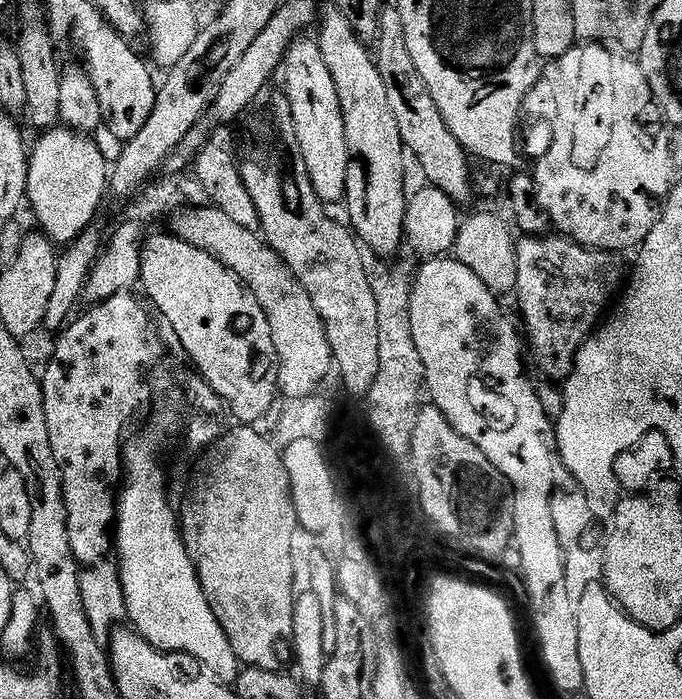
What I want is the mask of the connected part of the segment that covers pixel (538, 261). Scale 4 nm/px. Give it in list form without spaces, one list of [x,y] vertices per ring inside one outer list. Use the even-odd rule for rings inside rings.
[[[559,234],[521,235],[515,241],[515,250],[517,282],[514,298],[524,319],[522,336],[526,341],[527,355],[531,363],[532,360],[536,363],[541,372],[539,375],[545,381],[563,382],[576,365],[578,350],[601,323],[621,287],[621,257],[615,252],[583,248]]]

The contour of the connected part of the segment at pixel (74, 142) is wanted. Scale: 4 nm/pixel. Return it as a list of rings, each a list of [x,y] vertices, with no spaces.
[[[55,126],[43,131],[36,144],[33,143],[28,160],[28,195],[27,207],[32,207],[36,220],[40,223],[39,231],[47,236],[57,246],[67,246],[80,235],[93,222],[100,203],[104,200],[104,194],[109,191],[109,167],[108,162],[102,158],[95,139],[85,133],[71,130],[65,126]]]

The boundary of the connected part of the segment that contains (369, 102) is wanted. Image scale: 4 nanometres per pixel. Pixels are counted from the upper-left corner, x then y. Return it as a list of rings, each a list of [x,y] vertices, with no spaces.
[[[331,2],[325,3],[318,12],[320,33],[314,36],[322,50],[322,62],[326,62],[326,70],[330,70],[330,78],[334,80],[334,90],[338,92],[338,102],[342,106],[344,133],[348,147],[348,169],[346,170],[346,186],[344,200],[348,204],[348,220],[351,231],[363,247],[374,251],[381,258],[388,258],[405,243],[404,213],[408,201],[404,194],[404,160],[406,149],[398,134],[398,122],[394,122],[394,113],[390,110],[390,102],[386,98],[386,86],[382,82],[382,74],[378,74],[378,66],[370,51],[350,30],[350,22],[342,18],[342,14]]]

